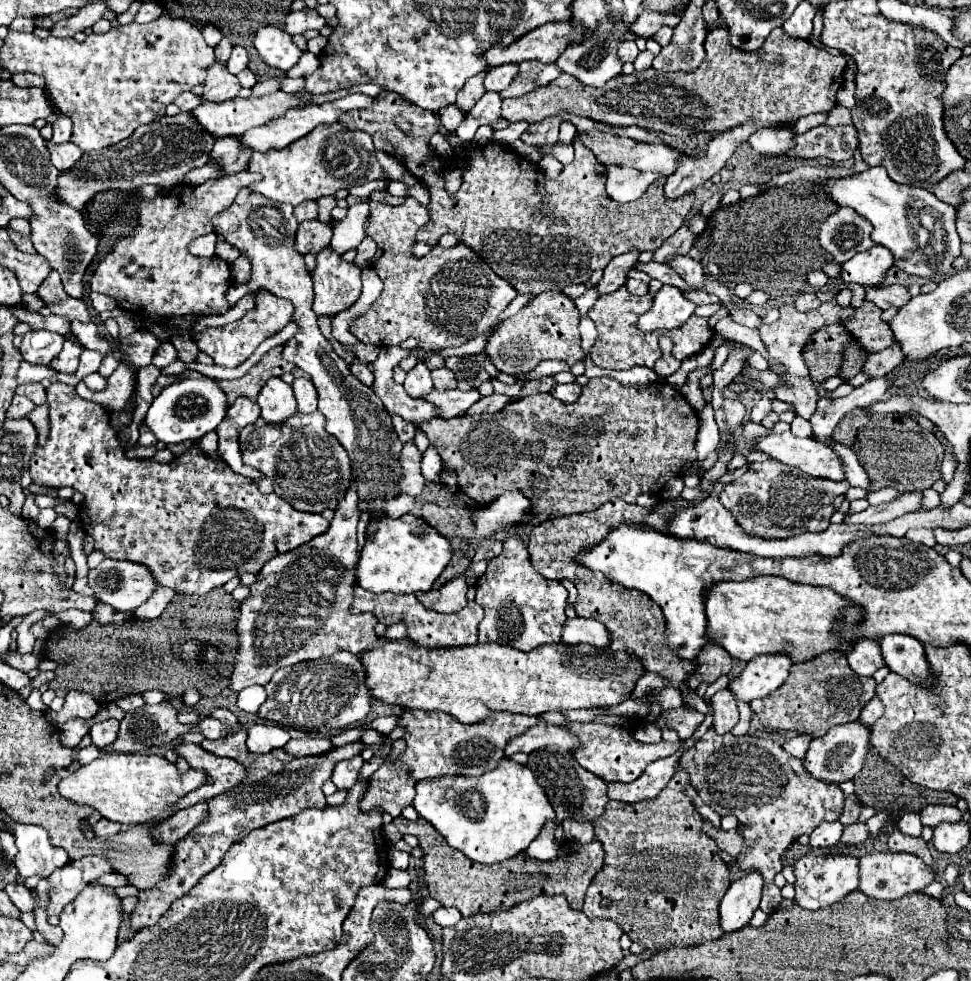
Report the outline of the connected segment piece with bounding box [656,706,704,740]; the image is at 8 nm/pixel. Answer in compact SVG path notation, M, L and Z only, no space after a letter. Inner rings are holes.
M676 708L676 710L670 710L666 714L660 714L658 720L656 720L656 726L664 728L674 728L680 736L680 740L688 740L692 738L692 734L696 732L696 728L704 722L704 714L696 712L696 710L686 710L686 708Z

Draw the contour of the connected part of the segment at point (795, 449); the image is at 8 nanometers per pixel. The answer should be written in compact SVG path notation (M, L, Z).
M790 430L782 434L770 432L760 440L752 440L750 448L764 452L786 466L796 466L808 476L844 480L840 460L836 458L836 454L832 454L832 450L828 450L828 446L812 438L798 438Z

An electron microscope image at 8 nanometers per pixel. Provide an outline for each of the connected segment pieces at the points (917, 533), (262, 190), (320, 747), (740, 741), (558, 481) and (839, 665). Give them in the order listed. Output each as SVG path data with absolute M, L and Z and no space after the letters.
M910 530L906 534L906 538L912 540L912 542L920 542L920 544L924 544L928 548L934 548L936 546L936 540L934 540L934 532L932 530Z
M344 124L318 126L304 138L298 138L282 150L270 150L268 154L254 154L248 170L260 172L262 182L254 182L250 188L274 202L286 202L292 206L304 200L318 200L322 196L332 196L340 188L348 190L358 184L372 180L390 180L376 160L376 148L372 138L364 132L350 130Z
M300 738L290 740L284 750L294 758L302 758L302 756L320 756L330 752L332 748L334 744L328 738Z
M708 730L690 750L686 750L676 770L688 770L690 784L702 798L706 806L710 806L718 816L736 816L738 820L738 834L744 838L744 846L738 854L738 868L740 870L756 870L764 878L762 888L762 902L760 910L772 914L778 910L782 896L780 888L774 884L774 876L782 870L782 854L788 846L802 834L812 834L822 822L834 822L840 818L844 810L844 794L840 786L826 786L826 782L816 782L804 774L802 760L784 752L778 742L766 738L752 738L752 736L734 736L734 734L716 734L716 730Z
M592 378L584 388L582 388L582 396L574 402L574 404L562 404L560 400L556 400L552 394L534 394L534 396L524 396L522 400L516 400L512 404L508 404L508 410L502 410L500 414L476 414L476 416L460 416L460 418L452 418L448 422L440 420L440 418L430 418L428 422L422 422L418 426L418 430L422 430L428 440L430 446L436 448L436 452L442 458L442 464L452 470L458 478L458 488L460 492L464 492L468 498L472 498L476 504L490 504L494 502L498 496L502 496L504 492L510 490L518 490L522 492L528 500L530 500L530 512L540 520L554 520L554 518L562 518L562 516L570 516L570 514L580 514L580 512L590 512L590 510L598 510L604 502L612 500L612 498L622 498L624 502L636 502L636 498L640 494L658 494L664 484L670 478L682 476L684 466L686 464L694 464L698 460L696 456L696 434L698 434L698 416L696 412L690 408L690 404L686 404L684 396L670 384L666 382L656 382L656 384L632 384L632 386L622 386L618 380L612 378Z
M824 654L816 662L806 662L804 666L794 664L788 680L768 694L768 698L750 702L750 708L768 730L792 730L820 738L838 724L856 722L862 708L874 698L874 690L874 678L860 678L848 666L844 654Z

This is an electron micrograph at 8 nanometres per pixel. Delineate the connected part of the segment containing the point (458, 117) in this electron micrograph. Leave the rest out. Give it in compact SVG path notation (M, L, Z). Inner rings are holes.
M452 104L452 106L446 106L444 110L440 110L442 114L440 114L440 120L442 120L442 124L444 124L444 128L446 128L446 132L454 132L456 130L456 126L464 120L464 112L460 112L460 110L456 110L456 106Z

